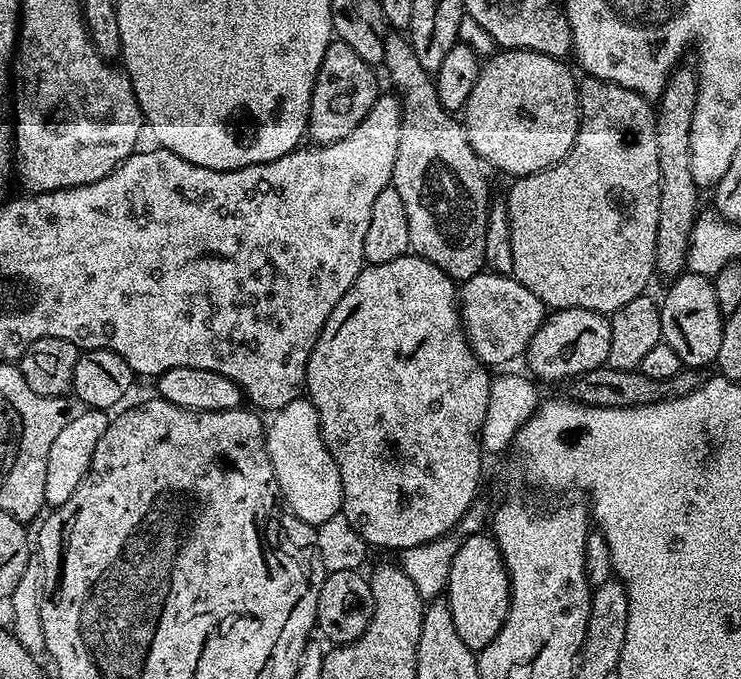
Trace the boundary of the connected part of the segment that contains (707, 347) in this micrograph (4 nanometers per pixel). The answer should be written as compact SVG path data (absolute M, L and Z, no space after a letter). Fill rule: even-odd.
M685 271L675 277L660 304L660 335L663 343L668 344L686 368L703 368L715 365L718 346L722 346L725 317L721 315L715 298L715 286L707 276Z

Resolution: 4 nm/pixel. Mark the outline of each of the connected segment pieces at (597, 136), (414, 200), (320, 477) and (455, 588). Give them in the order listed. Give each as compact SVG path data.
M585 75L579 81L580 90L580 129L574 146L565 160L560 160L552 168L521 176L511 181L512 189L506 195L508 221L510 222L510 250L514 254L514 266L511 275L515 276L534 298L544 304L545 309L585 308L591 312L611 314L617 312L626 302L645 295L649 291L648 283L656 271L656 247L658 246L658 210L660 209L660 175L658 174L658 134L656 133L656 113L653 105L645 96L634 90Z
M389 34L384 38L384 62L383 71L388 71L388 76L392 79L395 95L400 102L400 113L402 114L402 138L398 140L398 158L394 160L394 170L392 171L392 183L390 187L398 190L398 194L402 198L402 206L406 206L406 222L410 226L410 242L409 249L415 255L421 256L426 262L434 262L434 266L438 266L438 270L442 270L453 282L463 282L474 278L474 274L485 271L486 265L484 255L486 254L486 226L488 225L488 213L490 211L490 195L488 196L488 180L484 177L486 173L485 165L482 163L480 156L470 146L468 136L464 132L463 123L453 113L448 112L442 102L438 102L438 90L436 89L436 81L422 66L422 62L418 62L418 54L414 54L414 46L411 39L404 34Z
M301 398L279 408L271 420L266 428L268 453L283 503L289 512L302 518L302 522L313 526L329 522L330 518L342 512L344 491L342 474L338 474L338 462L334 462L322 438L318 410L311 400Z
M468 534L460 540L448 571L446 599L450 614L454 614L454 626L458 626L458 638L462 638L468 648L486 647L498 630L502 630L510 599L508 571L504 569L500 548L491 535Z

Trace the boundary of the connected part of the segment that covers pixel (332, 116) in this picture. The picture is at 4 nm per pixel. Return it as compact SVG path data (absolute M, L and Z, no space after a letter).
M334 42L326 50L326 58L322 58L322 66L318 70L318 78L314 82L314 94L310 102L310 118L308 119L309 137L313 136L317 145L334 144L346 138L366 118L370 106L376 100L376 76L373 65L362 62L350 46Z

